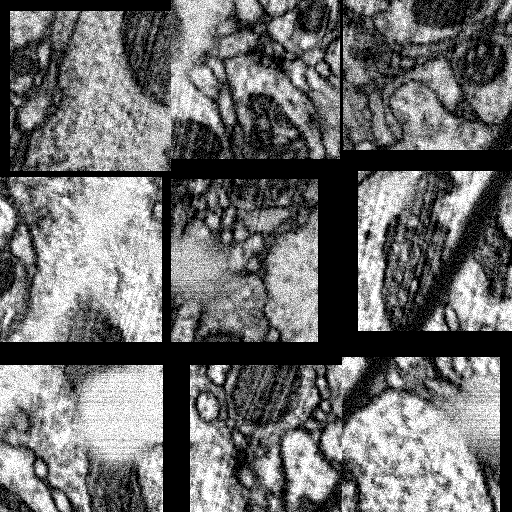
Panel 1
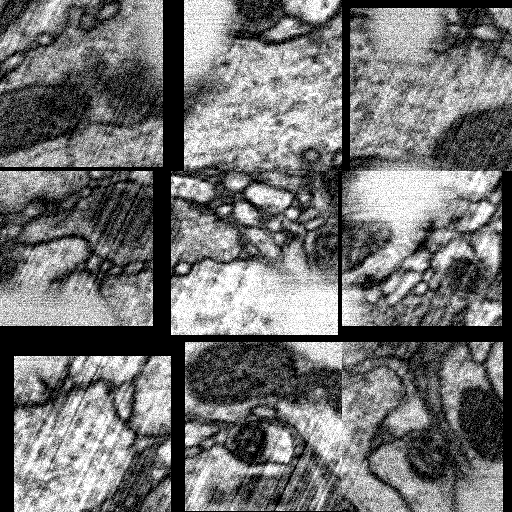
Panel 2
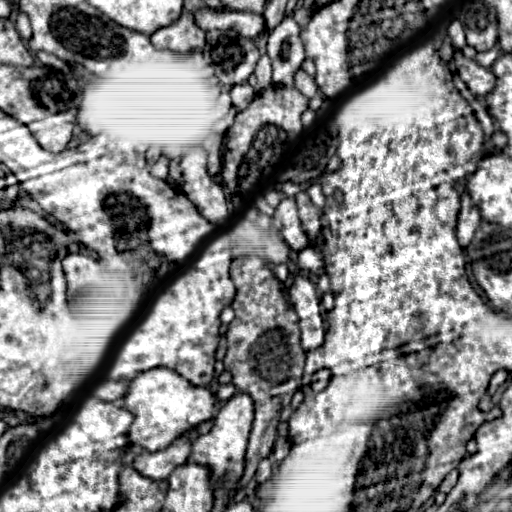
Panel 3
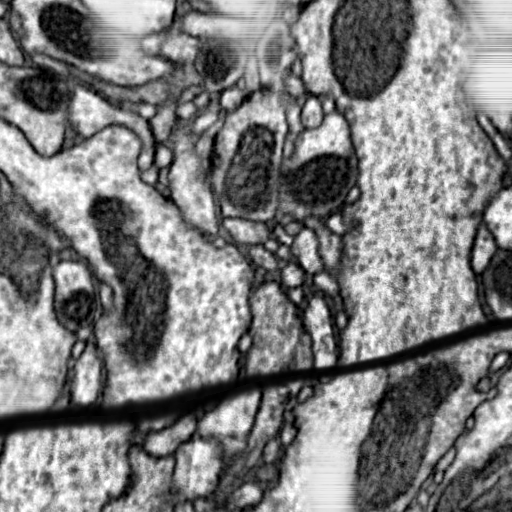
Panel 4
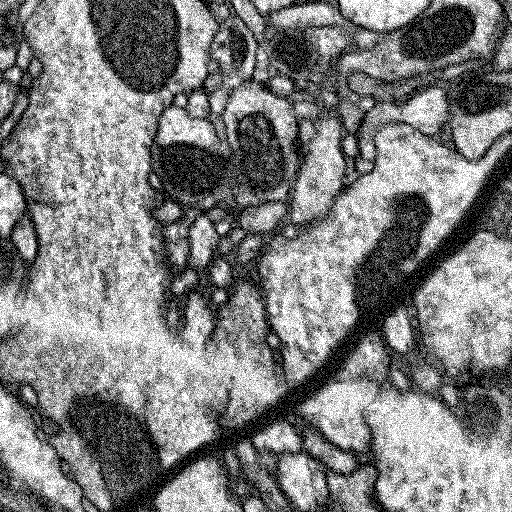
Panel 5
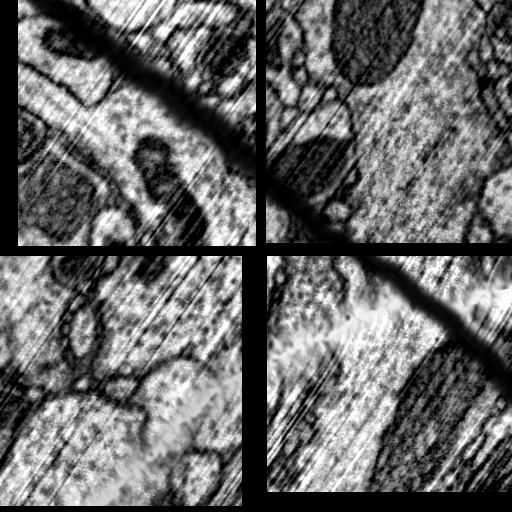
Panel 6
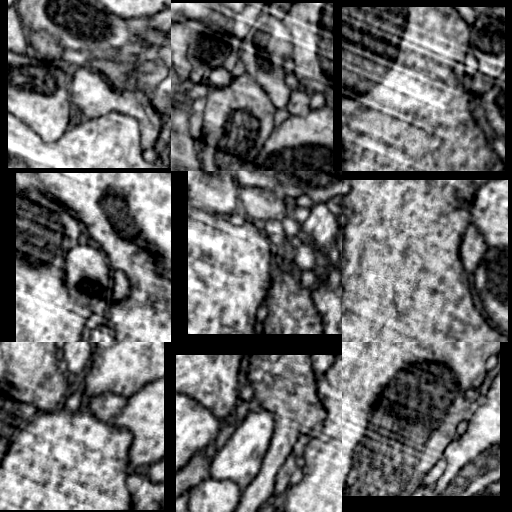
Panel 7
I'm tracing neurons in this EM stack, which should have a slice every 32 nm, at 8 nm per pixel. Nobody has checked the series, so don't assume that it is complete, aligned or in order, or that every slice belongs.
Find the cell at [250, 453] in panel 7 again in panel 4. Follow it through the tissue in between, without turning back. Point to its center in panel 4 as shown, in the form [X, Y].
[230, 422]

